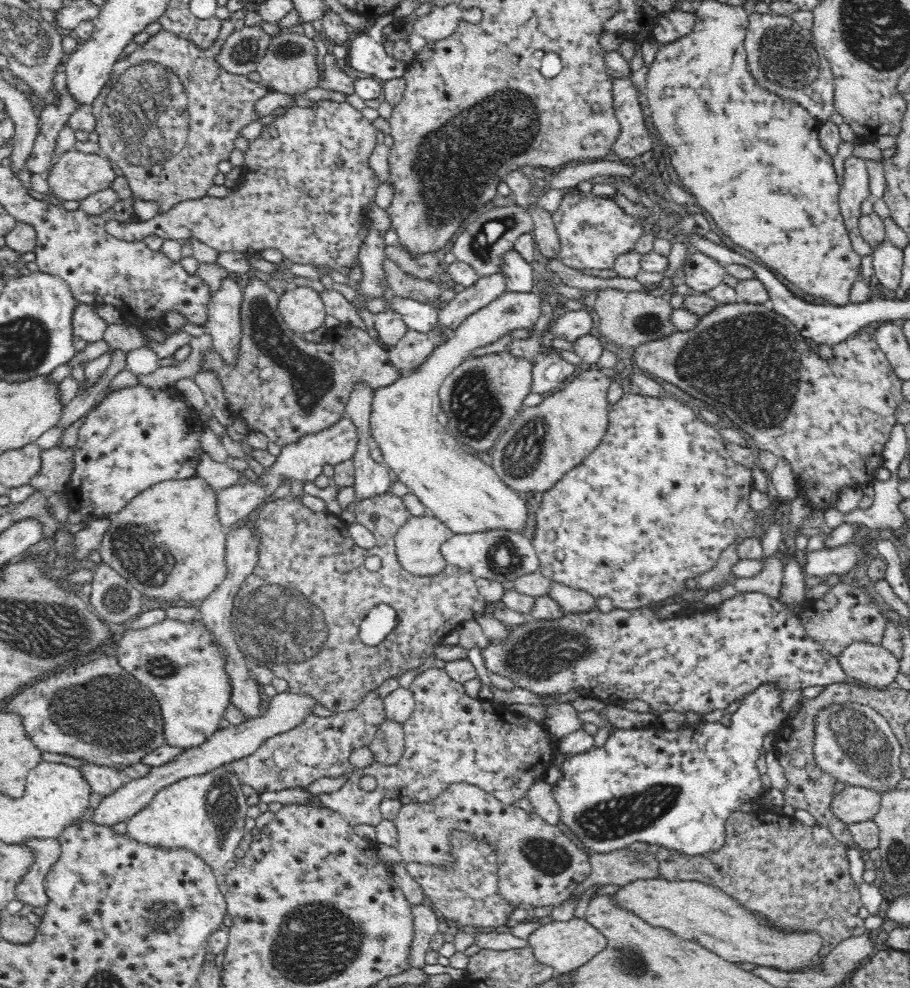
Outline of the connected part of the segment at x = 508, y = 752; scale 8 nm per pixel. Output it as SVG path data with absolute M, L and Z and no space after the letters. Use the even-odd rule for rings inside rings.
M431 667L417 674L410 687L415 707L410 718L403 724L405 751L396 766L373 763L367 768L353 769L344 784L336 791L320 793L316 802L340 813L354 827L357 824L378 826L382 820L380 803L388 799L409 798L411 802L422 803L434 800L445 788L454 783L468 783L478 786L506 805L519 804L527 798L528 789L545 778L546 771L556 758L556 738L547 731L541 722L531 717L519 715L503 703L474 698L466 694L463 685L454 682L445 669ZM362 776L374 776L376 787L370 791L360 788Z

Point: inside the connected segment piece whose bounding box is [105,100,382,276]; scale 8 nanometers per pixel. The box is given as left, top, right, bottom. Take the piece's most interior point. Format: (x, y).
(306, 188)

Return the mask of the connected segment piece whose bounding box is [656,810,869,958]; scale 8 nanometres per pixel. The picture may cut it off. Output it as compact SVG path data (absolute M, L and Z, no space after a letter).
M740 810L736 813L731 813L727 818L725 824L724 846L722 846L722 848L718 848L716 852L689 856L689 854L682 854L677 850L672 850L671 848L661 846L658 849L656 856L660 865L661 876L666 880L698 881L710 886L718 887L726 894L733 896L746 908L761 914L770 924L777 926L777 928L783 928L784 930L817 930L820 933L820 936L823 938L823 945L820 949L819 956L820 958L824 958L844 939L869 934L869 930L866 928L866 925L864 925L864 919L860 918L858 915L858 910L860 910L862 907L862 901L860 900L860 891L858 889L858 885L854 883L854 879L852 879L852 875L850 875L850 863L846 856L846 849L847 846L845 846L839 840L836 840L836 837L828 830L828 828L820 824L810 827L802 815L787 817L784 814L778 815L774 812L753 811L752 813L746 813L743 810Z

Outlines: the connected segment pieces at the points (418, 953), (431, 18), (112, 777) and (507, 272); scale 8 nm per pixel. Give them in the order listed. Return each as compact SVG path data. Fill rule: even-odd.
M414 904L411 911L415 922L415 933L410 964L413 968L423 969L426 965L425 954L428 948L431 948L430 941L439 930L444 929L444 922L430 905Z
M457 5L432 9L429 14L413 22L413 32L428 41L440 41L456 31L462 12Z
M96 765L80 766L80 773L90 785L91 792L108 796L131 780L122 770Z
M514 248L504 252L502 259L504 264L500 266L500 272L504 275L508 291L532 292L534 284L532 265Z

